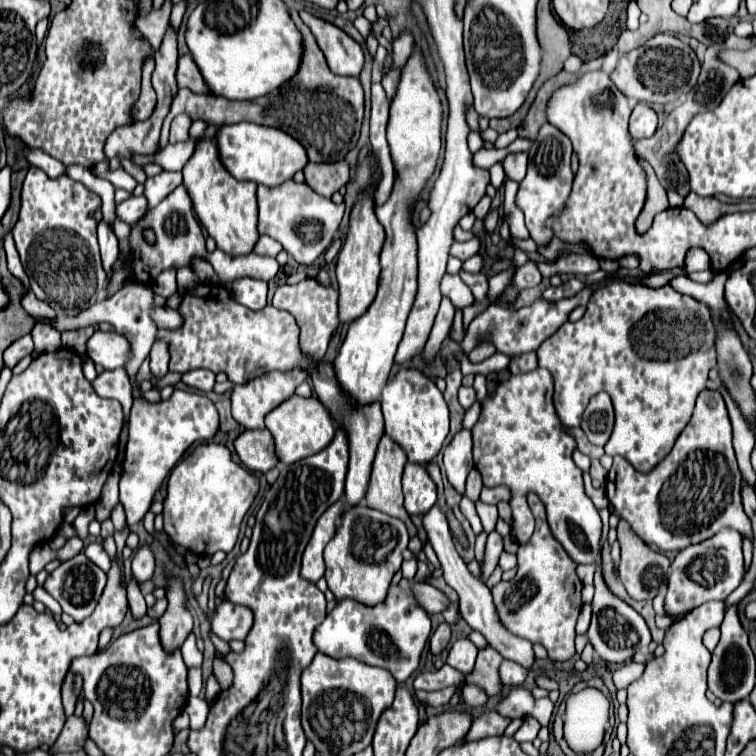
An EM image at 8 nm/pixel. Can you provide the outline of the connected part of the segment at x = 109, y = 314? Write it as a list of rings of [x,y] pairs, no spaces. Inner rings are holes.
[[[127,283],[123,285],[111,299],[105,299],[105,301],[99,301],[95,305],[91,305],[89,309],[81,311],[79,315],[75,317],[67,317],[67,315],[57,315],[53,319],[45,319],[45,317],[35,317],[35,323],[45,323],[45,325],[51,325],[53,329],[57,329],[59,333],[63,331],[75,331],[75,329],[83,329],[83,327],[93,327],[93,325],[99,325],[99,323],[111,323],[115,327],[117,333],[125,335],[133,347],[133,363],[125,365],[131,381],[135,381],[135,373],[139,369],[139,365],[143,363],[143,359],[149,355],[151,351],[151,345],[155,343],[157,339],[157,325],[153,321],[153,309],[155,309],[155,303],[153,303],[153,289],[149,285],[141,285],[141,283]]]

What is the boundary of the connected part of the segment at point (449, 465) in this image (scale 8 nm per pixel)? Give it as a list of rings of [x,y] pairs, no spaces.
[[[461,429],[453,437],[453,441],[445,447],[443,463],[445,463],[449,483],[459,493],[463,493],[467,473],[475,467],[475,463],[473,463],[473,437],[471,437],[469,429]]]

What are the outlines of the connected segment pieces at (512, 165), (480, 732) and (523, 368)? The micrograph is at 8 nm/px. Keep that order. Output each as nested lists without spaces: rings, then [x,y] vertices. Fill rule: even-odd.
[[[509,153],[503,159],[503,167],[509,179],[513,181],[523,181],[525,171],[527,171],[527,153]]]
[[[484,710],[479,719],[473,721],[465,741],[502,735],[510,722],[511,719],[503,717],[495,711]]]
[[[525,353],[523,357],[511,359],[509,371],[511,371],[511,375],[519,375],[519,373],[529,373],[535,367],[537,367],[537,355],[535,353]]]

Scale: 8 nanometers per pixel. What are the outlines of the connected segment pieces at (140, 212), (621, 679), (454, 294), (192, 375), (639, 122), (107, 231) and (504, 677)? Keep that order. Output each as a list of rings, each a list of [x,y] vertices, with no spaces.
[[[131,195],[121,205],[117,205],[115,213],[117,213],[119,219],[127,221],[129,225],[133,225],[133,223],[137,223],[147,213],[147,201],[145,201],[145,197],[133,197]]]
[[[635,663],[635,665],[623,665],[613,673],[613,681],[617,685],[617,689],[627,689],[633,681],[637,681],[643,675],[645,665]]]
[[[445,275],[441,279],[441,294],[450,298],[455,307],[471,306],[475,301],[471,289],[461,281],[459,275]]]
[[[195,369],[195,371],[189,371],[181,377],[181,381],[193,389],[199,389],[199,391],[213,391],[213,385],[215,385],[215,373],[213,371],[207,371],[207,369]]]
[[[645,103],[635,105],[629,119],[629,133],[635,139],[645,139],[651,137],[655,131],[657,131],[657,113]]]
[[[105,219],[99,221],[99,247],[101,247],[103,267],[107,271],[107,277],[111,277],[111,267],[119,255],[119,241],[117,241],[111,225]]]
[[[503,661],[499,667],[499,673],[501,673],[501,681],[507,687],[521,687],[527,679],[527,669],[517,665],[515,661]]]

